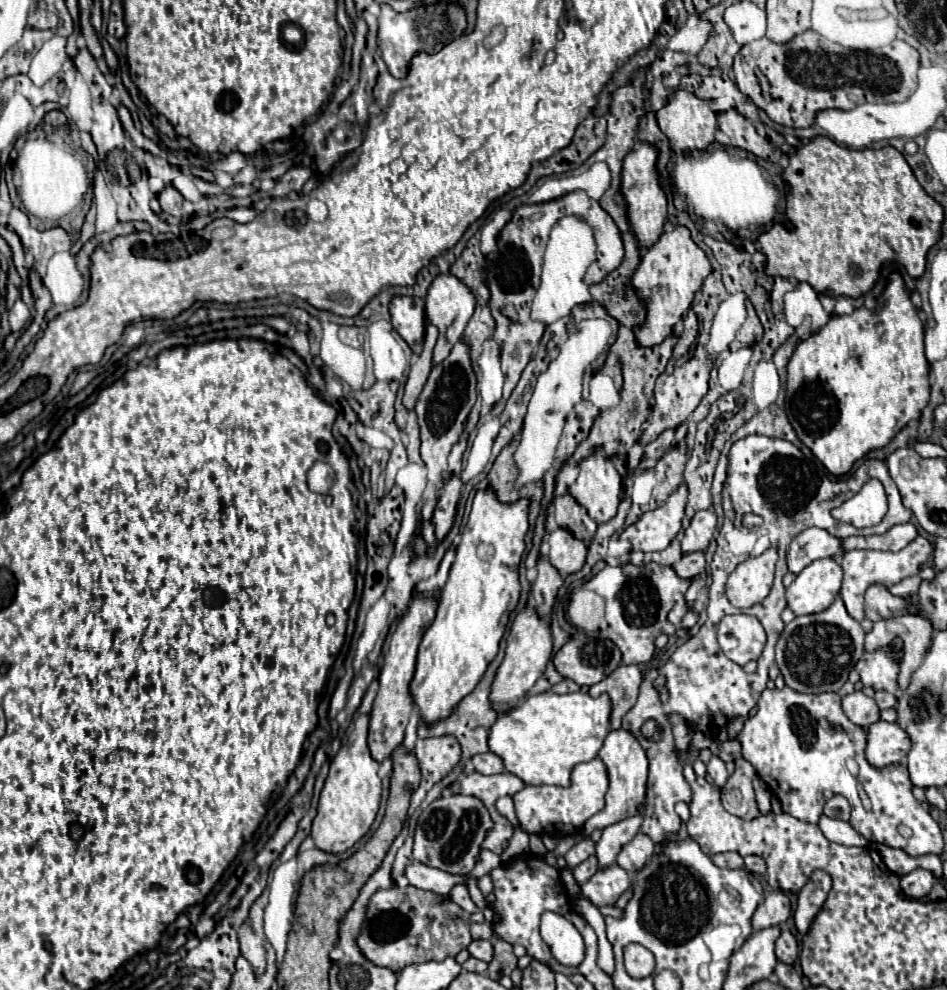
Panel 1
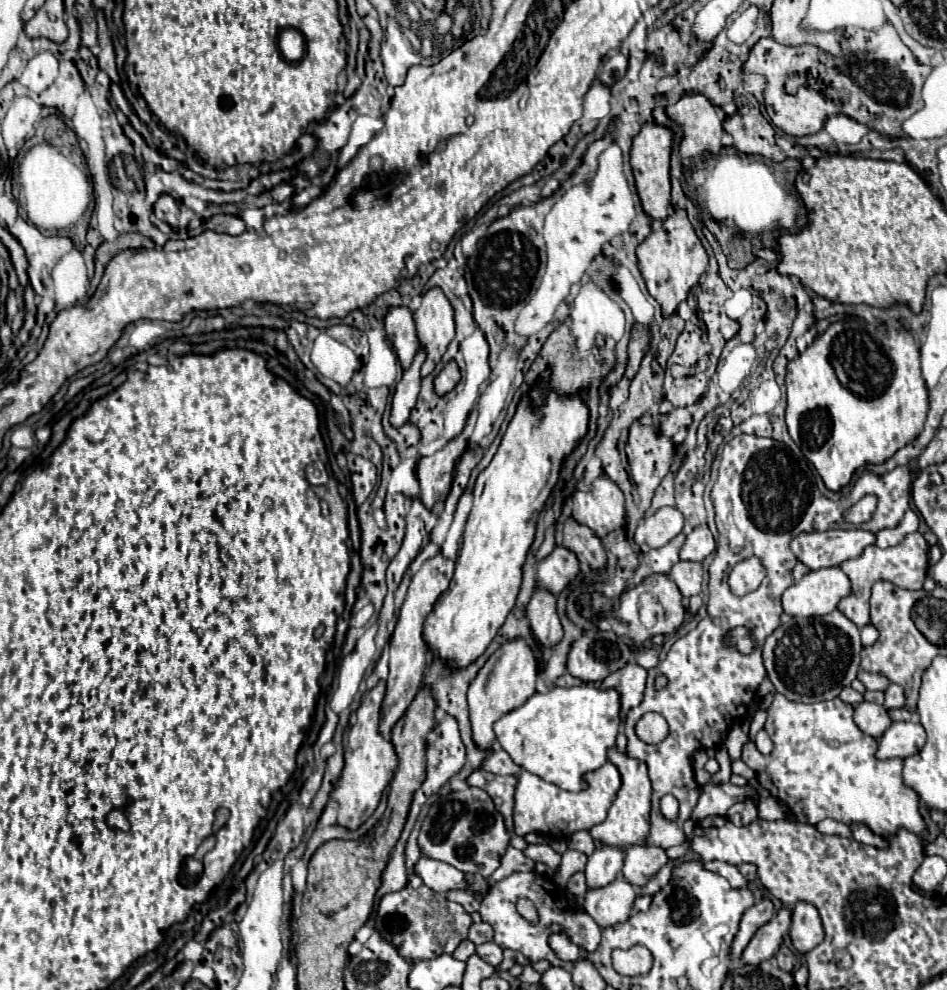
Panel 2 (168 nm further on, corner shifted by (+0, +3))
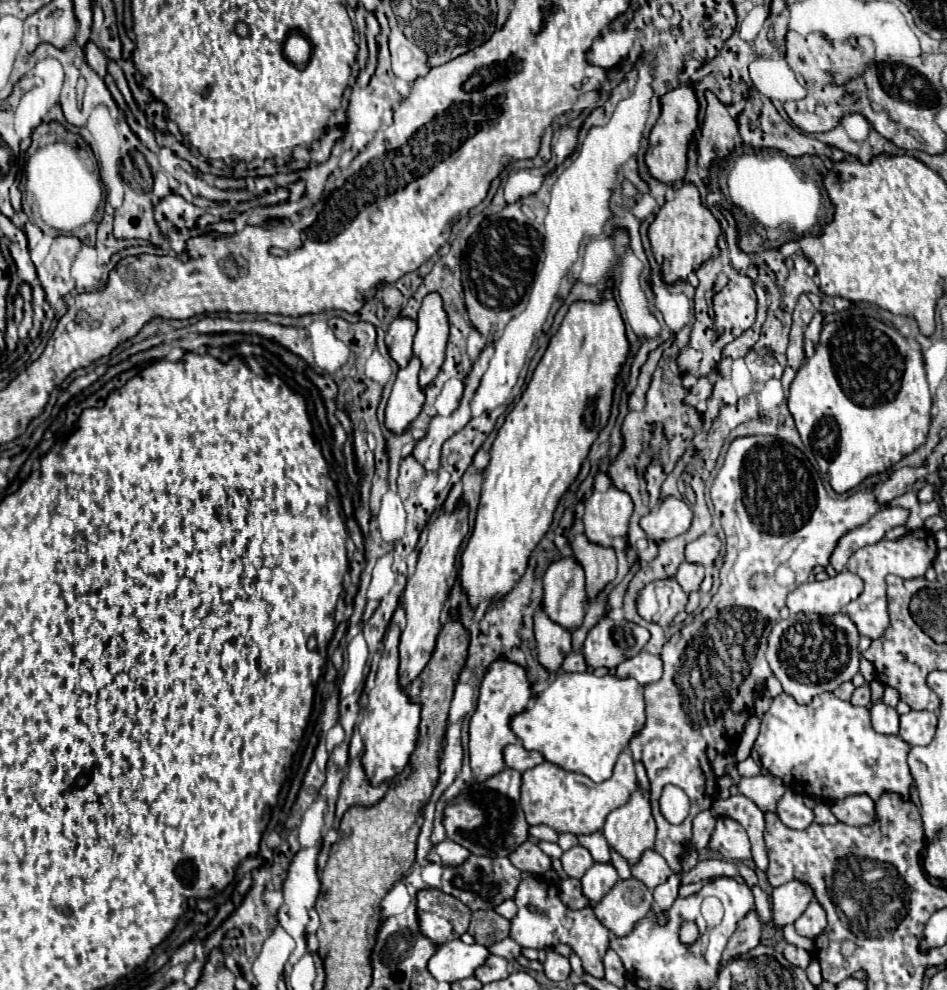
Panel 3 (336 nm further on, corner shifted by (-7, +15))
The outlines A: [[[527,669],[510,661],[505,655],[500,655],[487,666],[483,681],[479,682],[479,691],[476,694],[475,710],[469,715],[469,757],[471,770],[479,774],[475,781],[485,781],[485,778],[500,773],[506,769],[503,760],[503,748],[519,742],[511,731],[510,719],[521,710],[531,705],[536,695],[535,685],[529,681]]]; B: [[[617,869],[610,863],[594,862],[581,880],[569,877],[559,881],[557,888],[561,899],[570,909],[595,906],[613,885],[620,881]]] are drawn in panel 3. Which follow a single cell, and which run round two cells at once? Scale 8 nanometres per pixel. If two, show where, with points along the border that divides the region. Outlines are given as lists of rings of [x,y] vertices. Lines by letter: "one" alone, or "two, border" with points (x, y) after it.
A: one
B: two, border (581, 880), (582, 892), (588, 899), (589, 905)

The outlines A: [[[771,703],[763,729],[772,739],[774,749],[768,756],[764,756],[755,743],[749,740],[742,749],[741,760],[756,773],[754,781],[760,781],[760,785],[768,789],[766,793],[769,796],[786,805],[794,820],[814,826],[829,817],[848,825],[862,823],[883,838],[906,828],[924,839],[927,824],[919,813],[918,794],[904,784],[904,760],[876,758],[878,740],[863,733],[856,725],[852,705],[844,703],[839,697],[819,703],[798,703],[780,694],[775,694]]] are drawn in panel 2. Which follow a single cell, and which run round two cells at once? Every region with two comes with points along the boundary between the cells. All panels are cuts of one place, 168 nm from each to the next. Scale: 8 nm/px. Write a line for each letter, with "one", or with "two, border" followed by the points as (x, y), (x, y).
A: one

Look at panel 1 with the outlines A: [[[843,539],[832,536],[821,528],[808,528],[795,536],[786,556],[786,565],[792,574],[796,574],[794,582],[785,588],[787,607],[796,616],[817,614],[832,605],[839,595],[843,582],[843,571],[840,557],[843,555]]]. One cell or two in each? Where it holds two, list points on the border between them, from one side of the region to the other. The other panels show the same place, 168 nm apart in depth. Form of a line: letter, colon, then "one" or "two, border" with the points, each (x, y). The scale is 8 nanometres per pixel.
A: two, border (838, 558), (826, 556), (815, 559), (797, 575)

